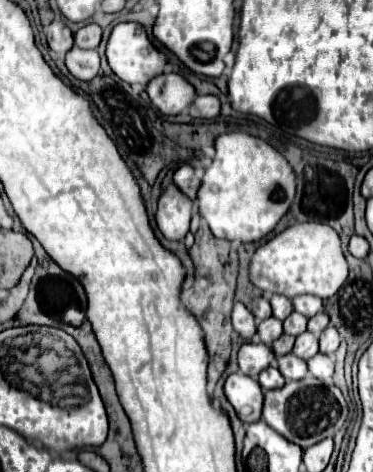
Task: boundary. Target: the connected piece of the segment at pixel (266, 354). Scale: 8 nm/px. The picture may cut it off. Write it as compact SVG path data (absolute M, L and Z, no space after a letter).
M247 341L241 345L239 349L239 369L257 379L257 375L267 369L271 365L271 361L275 359L271 347L267 347L265 343L253 343L253 341Z

